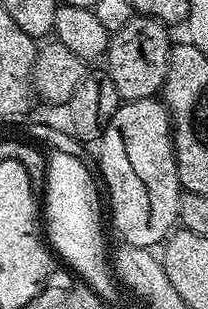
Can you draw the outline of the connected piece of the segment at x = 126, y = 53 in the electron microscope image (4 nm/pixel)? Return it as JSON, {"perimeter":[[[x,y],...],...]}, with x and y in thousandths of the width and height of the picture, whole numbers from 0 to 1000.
{"perimeter":[[[644,52],[591,91],[553,100],[519,126],[510,233],[548,259],[582,320],[601,330],[745,317],[784,294],[798,233],[817,207],[832,126],[808,126],[813,87],[750,58]]]}

